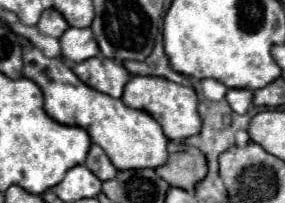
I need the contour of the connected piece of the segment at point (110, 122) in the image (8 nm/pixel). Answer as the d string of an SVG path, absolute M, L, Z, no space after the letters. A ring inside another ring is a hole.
M24 45L24 75L40 85L46 113L62 125L76 125L86 129L92 143L106 151L116 169L156 169L166 165L168 139L154 117L124 105L122 99L108 97L106 93L84 85L60 57L48 59L34 45Z

